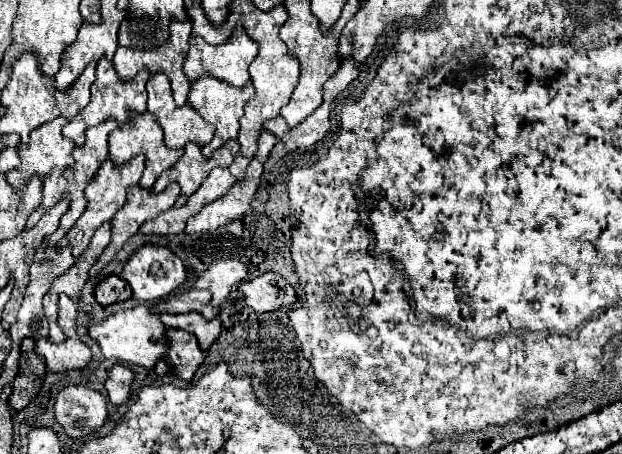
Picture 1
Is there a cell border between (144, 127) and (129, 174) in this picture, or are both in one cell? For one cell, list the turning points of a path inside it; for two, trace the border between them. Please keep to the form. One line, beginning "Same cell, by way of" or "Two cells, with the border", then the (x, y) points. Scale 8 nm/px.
Two cells, with the border (109, 158), (114, 165), (121, 167), (128, 164), (130, 159), (138, 155), (144, 156), (145, 169), (139, 186)

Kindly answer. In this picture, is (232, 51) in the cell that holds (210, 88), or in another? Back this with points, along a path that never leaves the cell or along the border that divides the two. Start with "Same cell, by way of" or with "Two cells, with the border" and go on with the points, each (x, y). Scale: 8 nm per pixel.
Two cells, with the border (191, 86), (195, 86), (201, 78), (207, 76), (219, 79), (221, 82), (235, 87), (235, 90), (247, 87), (247, 84), (250, 82)

